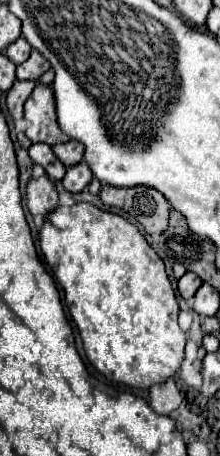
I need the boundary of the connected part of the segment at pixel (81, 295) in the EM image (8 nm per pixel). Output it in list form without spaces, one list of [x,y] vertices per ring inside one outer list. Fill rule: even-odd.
[[[75,203],[73,207],[57,207],[45,217],[39,245],[45,263],[65,291],[65,303],[83,339],[85,355],[105,379],[123,383],[131,389],[149,391],[149,387],[177,375],[185,359],[185,333],[177,323],[179,305],[163,261],[135,225],[91,203]]]

